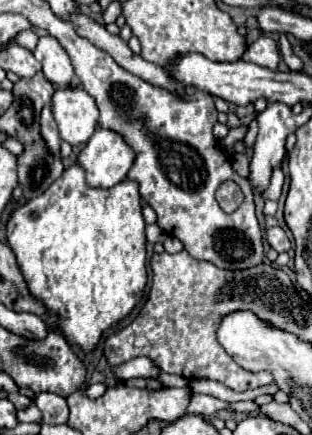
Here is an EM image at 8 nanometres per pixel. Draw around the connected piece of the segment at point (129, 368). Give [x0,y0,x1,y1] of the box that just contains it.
[113,358,161,380]

